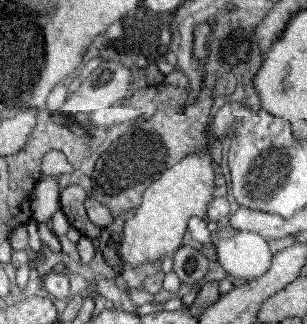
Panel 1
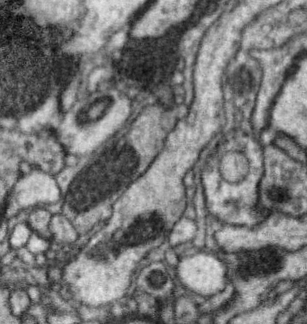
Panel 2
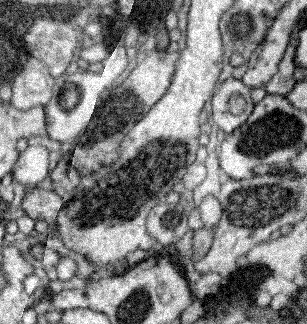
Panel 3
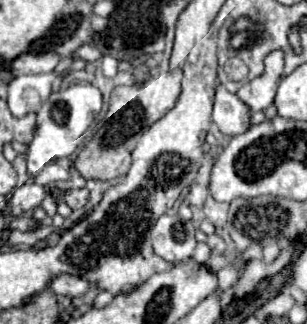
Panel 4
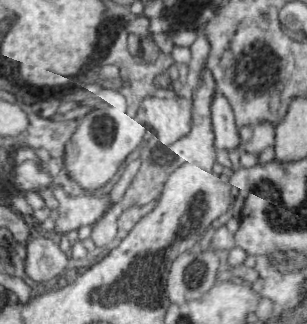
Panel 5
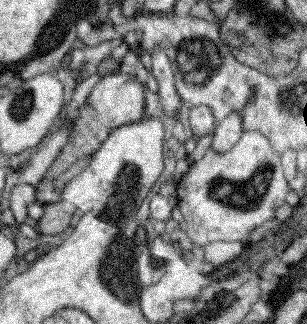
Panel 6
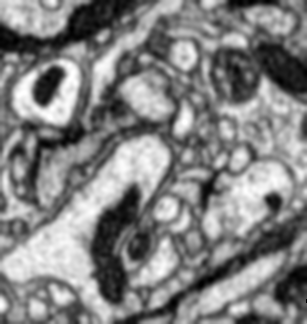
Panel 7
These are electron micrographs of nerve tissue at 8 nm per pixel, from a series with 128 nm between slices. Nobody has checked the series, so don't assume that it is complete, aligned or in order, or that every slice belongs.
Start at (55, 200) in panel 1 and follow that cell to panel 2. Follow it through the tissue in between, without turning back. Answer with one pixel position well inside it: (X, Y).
(38, 189)

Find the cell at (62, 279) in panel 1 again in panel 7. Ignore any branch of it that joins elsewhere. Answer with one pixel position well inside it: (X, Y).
(64, 297)

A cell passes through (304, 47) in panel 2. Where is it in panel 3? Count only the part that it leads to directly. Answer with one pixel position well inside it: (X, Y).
(264, 64)

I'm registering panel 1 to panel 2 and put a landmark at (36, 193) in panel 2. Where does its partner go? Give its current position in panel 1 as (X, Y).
(63, 178)

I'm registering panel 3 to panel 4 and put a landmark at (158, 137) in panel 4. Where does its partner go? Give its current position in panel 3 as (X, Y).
(156, 118)

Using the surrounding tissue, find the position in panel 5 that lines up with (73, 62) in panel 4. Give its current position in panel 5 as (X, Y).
(98, 69)

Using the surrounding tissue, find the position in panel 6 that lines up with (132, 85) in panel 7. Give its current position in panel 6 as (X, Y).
(108, 84)

